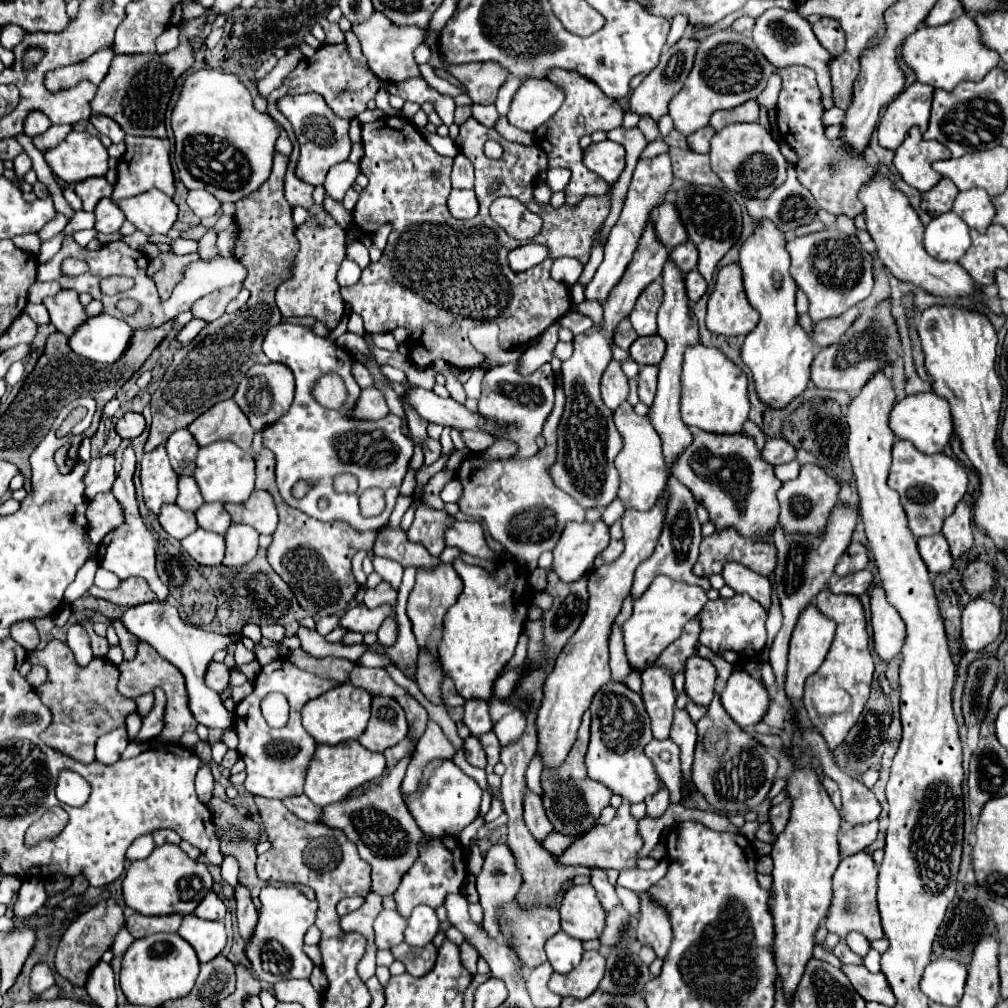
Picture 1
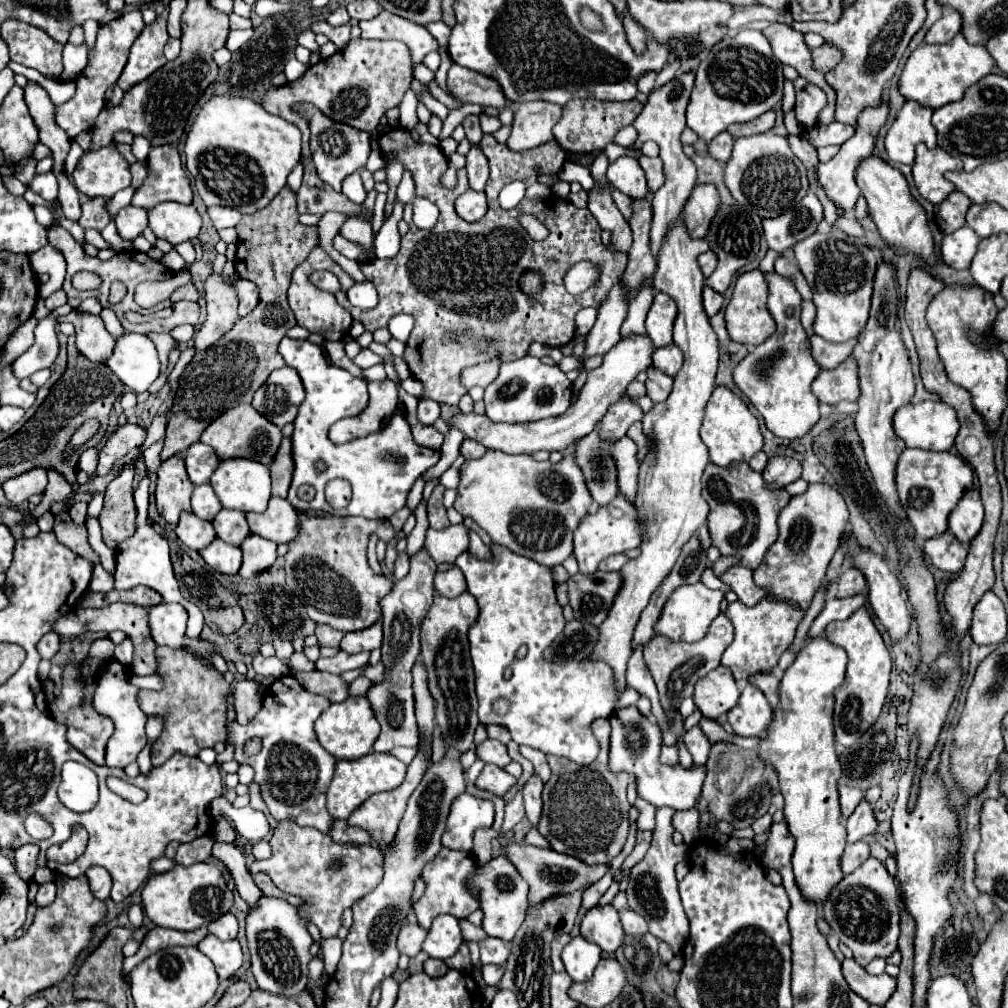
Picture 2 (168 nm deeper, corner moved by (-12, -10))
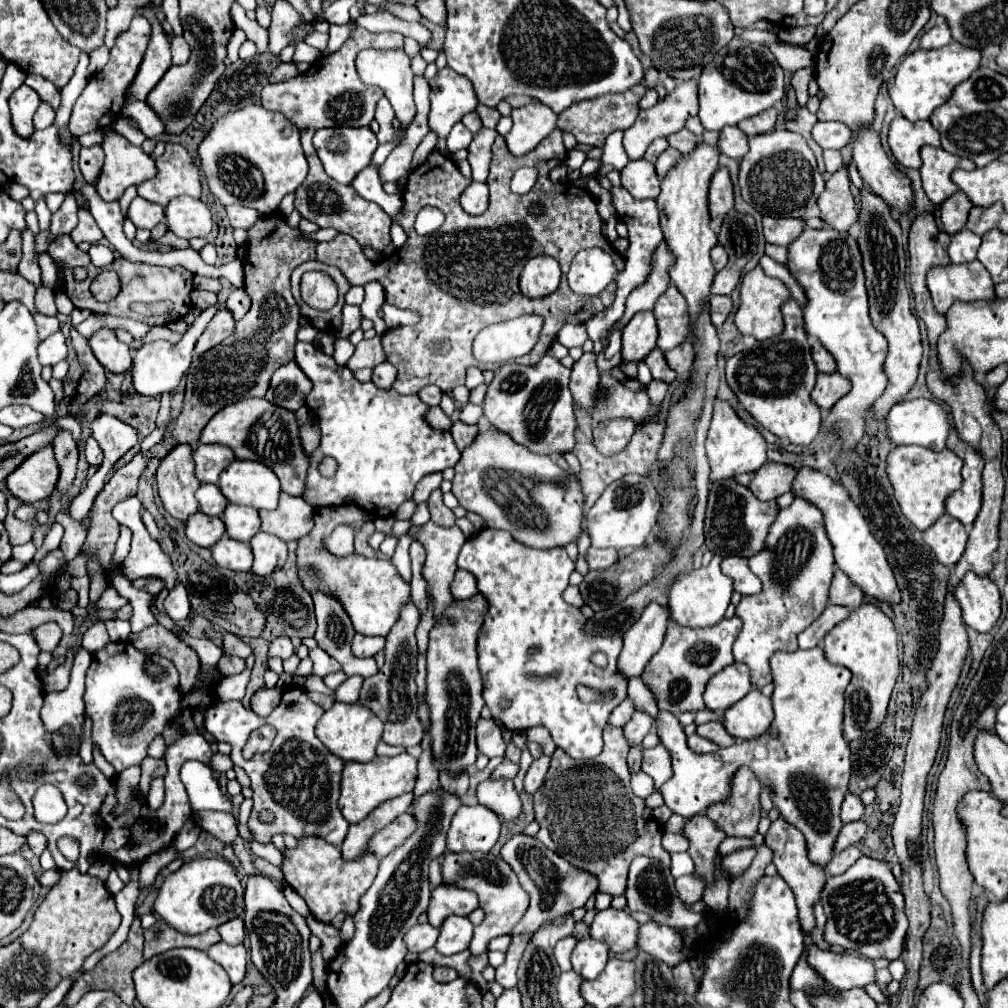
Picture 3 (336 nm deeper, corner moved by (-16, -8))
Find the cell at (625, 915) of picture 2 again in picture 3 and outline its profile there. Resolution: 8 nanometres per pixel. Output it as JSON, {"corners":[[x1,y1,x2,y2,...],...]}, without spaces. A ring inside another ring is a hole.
{"corners":[[656,922,640,924,638,946,642,950,648,950,648,954,652,954,654,958,660,958,668,966,676,966,682,962,680,934,670,926,660,926]]}

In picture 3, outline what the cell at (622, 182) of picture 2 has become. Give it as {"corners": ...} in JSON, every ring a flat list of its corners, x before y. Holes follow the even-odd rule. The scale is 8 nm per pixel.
{"corners":[[632,160,622,170,622,186,634,196,634,198,658,198,660,194,660,180,656,174,654,164,648,160]]}

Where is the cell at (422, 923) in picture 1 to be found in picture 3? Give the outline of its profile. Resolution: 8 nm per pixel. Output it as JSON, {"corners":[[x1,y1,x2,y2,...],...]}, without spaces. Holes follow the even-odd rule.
{"corners":[[448,916,440,928,440,936,436,942,436,950,444,956,452,956,468,948,472,940,474,926,468,918,462,916]]}

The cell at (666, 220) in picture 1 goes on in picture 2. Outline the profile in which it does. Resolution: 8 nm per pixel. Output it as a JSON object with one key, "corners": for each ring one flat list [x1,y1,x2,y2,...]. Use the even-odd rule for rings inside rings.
{"corners":[[696,184,692,190,686,206,684,206,684,220,686,228,694,238,704,238,712,216,716,216,720,206,720,194,714,184]]}

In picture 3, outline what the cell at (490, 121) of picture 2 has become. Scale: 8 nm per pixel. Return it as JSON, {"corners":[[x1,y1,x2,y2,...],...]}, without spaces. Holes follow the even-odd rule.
{"corners":[[478,104,476,112,480,114,482,124,484,124,486,128,496,128,496,124,498,124,498,120,500,120,500,112,498,112,496,108,488,108,488,106,484,106,484,104]]}

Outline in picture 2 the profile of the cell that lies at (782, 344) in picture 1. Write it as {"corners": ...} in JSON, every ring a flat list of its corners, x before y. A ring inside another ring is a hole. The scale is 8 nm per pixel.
{"corners":[[776,272,766,274,766,280,770,288,768,310,776,320,778,328,766,342,758,344,746,358,740,360,740,364,732,372,732,378,738,390,746,394,748,400,756,406,756,410,764,416,766,428,774,436,796,440,808,434,812,426,820,420,818,398,810,392,810,384,818,376,820,368,810,354,808,336,800,324,802,298,796,292,794,284,788,278,784,280,784,276,778,276]]}

